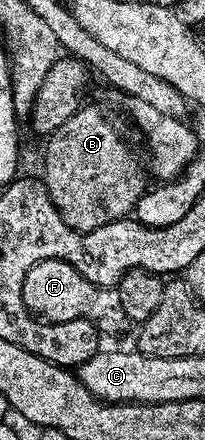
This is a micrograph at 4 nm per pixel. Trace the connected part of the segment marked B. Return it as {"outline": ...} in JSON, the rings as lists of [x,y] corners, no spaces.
{"outline":[[[79,108],[60,130],[50,133],[40,179],[46,184],[60,218],[78,232],[96,230],[114,220],[127,219],[147,191],[144,164],[134,157],[126,140],[98,108]]]}

